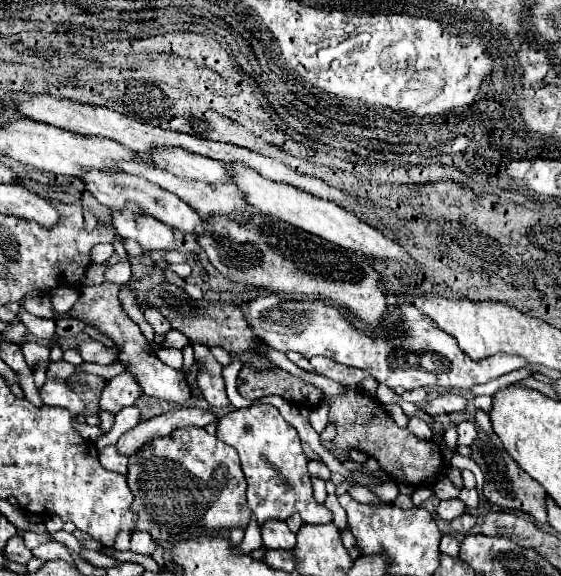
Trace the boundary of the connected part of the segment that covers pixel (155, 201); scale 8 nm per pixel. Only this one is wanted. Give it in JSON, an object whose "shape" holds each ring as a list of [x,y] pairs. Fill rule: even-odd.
{"shape":[[[87,170],[87,174],[81,178],[85,188],[105,206],[109,208],[123,208],[123,204],[127,200],[133,200],[135,204],[139,204],[143,208],[143,212],[155,216],[157,220],[161,220],[163,224],[171,226],[171,228],[177,228],[181,232],[189,232],[189,234],[199,234],[203,232],[203,220],[197,212],[193,212],[183,200],[175,198],[171,192],[159,188],[157,184],[145,180],[145,178],[137,178],[137,176],[131,176],[131,174],[107,174],[107,170]]]}

